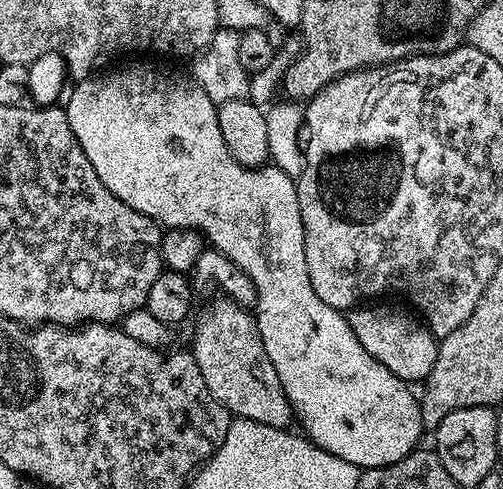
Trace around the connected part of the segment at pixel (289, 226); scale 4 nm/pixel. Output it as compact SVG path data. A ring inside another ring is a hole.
M119 68L116 72L107 72L104 76L92 74L85 80L78 81L74 85L75 89L70 92L65 100L65 111L69 118L69 126L89 162L93 162L93 170L97 178L125 206L133 206L141 214L153 218L156 224L164 229L190 228L196 230L205 237L206 243L210 247L216 248L219 252L224 252L240 266L249 266L251 281L255 287L255 303L253 305L253 315L261 338L265 342L265 354L269 354L269 362L273 362L273 370L277 372L277 378L283 387L283 393L287 399L288 406L291 407L294 419L299 420L302 431L311 443L319 448L324 448L329 454L337 458L345 458L353 466L360 470L364 468L380 468L389 466L393 462L401 462L410 452L416 451L420 447L419 439L425 435L423 420L420 418L419 400L410 392L408 381L397 378L393 370L381 366L361 342L357 342L357 334L353 334L350 319L340 309L329 306L317 298L317 290L313 290L313 282L309 282L309 266L305 266L305 238L303 237L303 223L301 222L301 206L299 205L299 189L296 181L274 166L256 166L246 168L238 164L229 154L225 146L225 138L221 138L221 126L219 125L219 114L217 106L205 94L205 90L200 84L196 84L194 79L183 76L170 76L167 72L158 72L155 68Z

